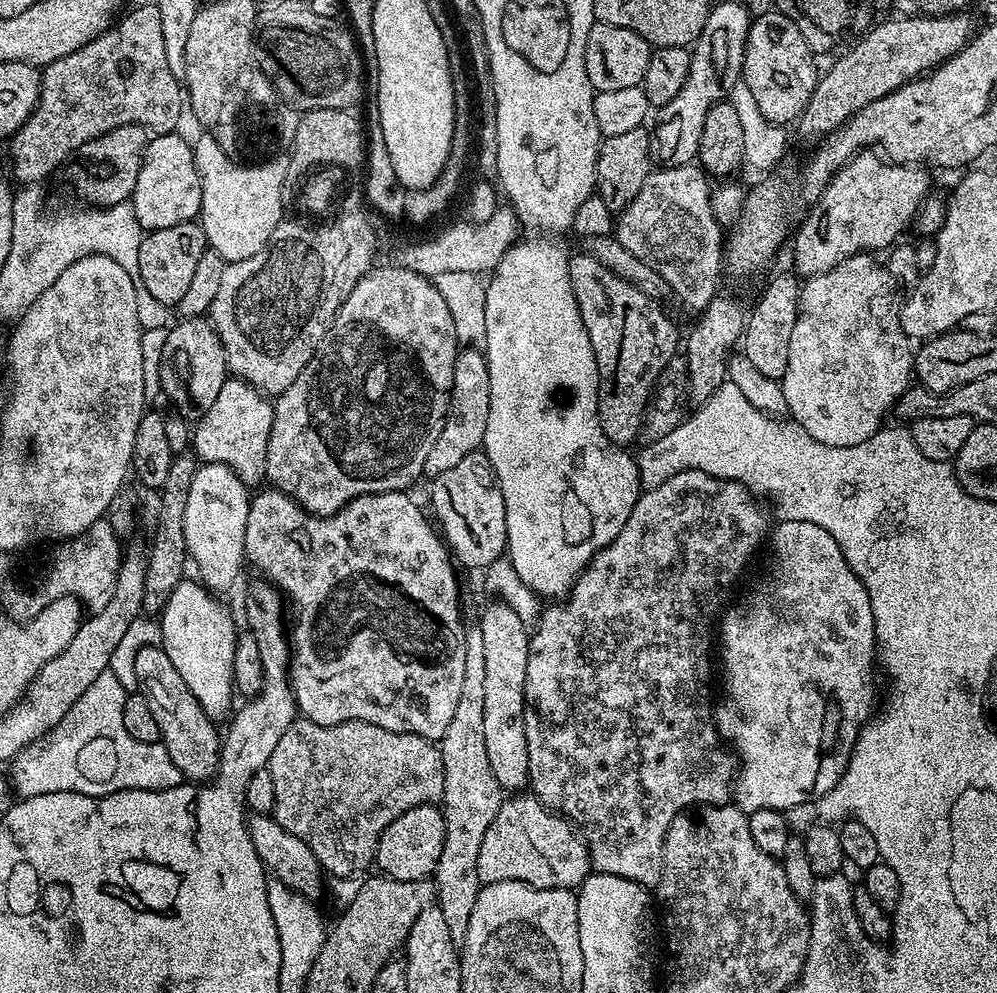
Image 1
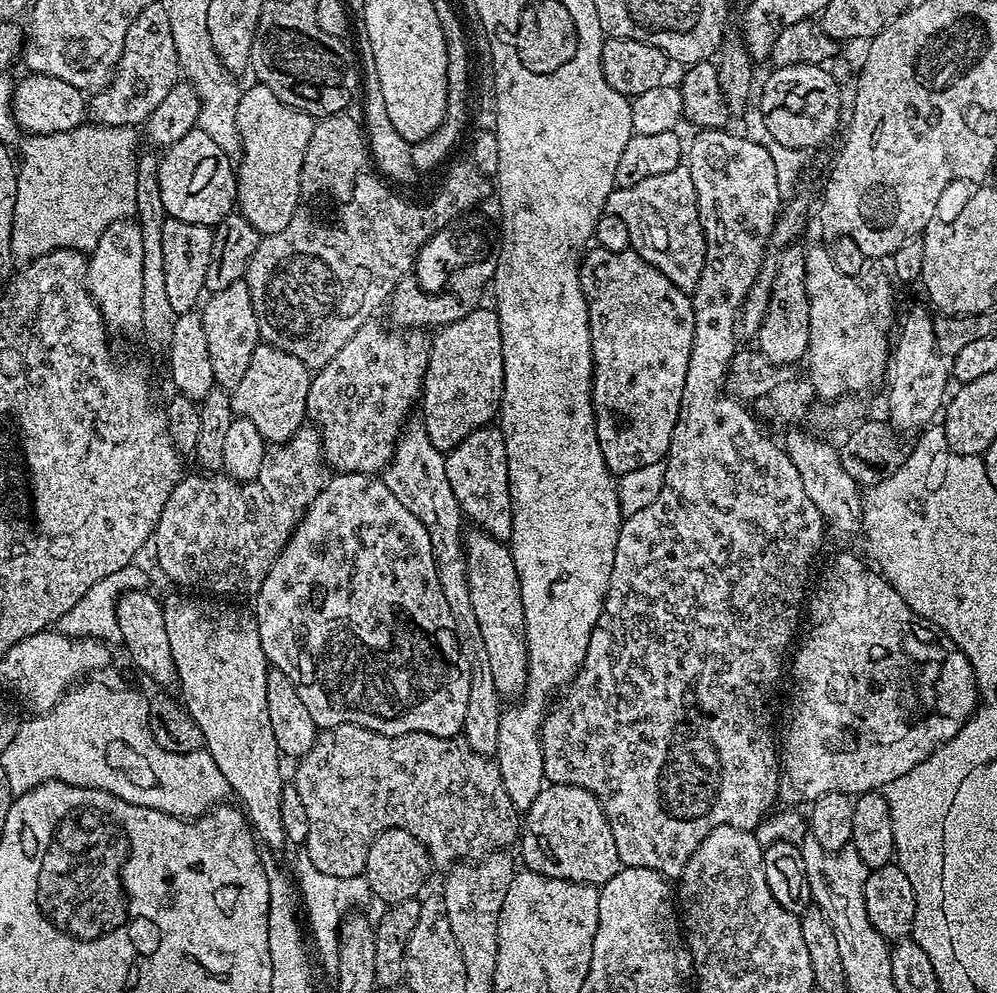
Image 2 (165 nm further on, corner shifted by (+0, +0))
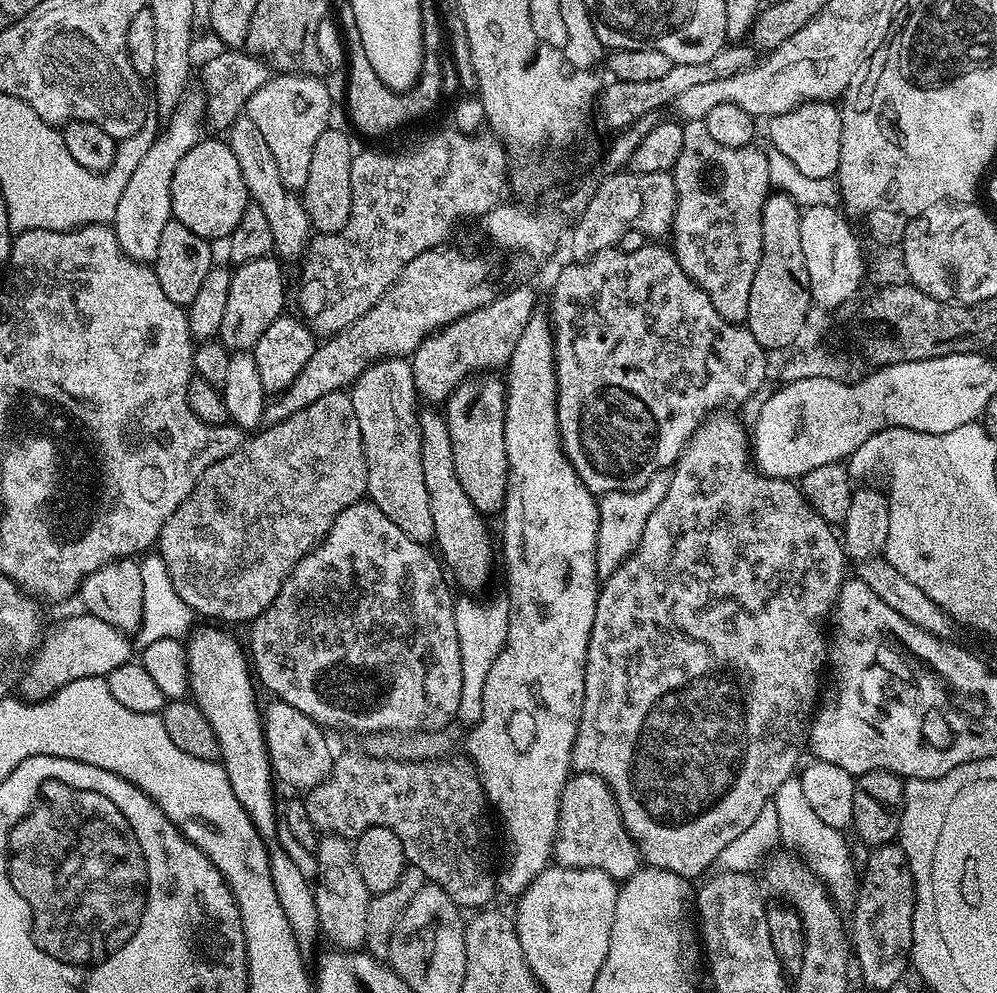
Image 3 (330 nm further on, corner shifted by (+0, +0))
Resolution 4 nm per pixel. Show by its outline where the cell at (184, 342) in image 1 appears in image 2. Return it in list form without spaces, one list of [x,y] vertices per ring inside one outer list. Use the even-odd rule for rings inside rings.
[[[239,280],[234,282],[234,286],[226,286],[226,290],[211,293],[203,304],[199,313],[202,330],[206,330],[206,350],[210,352],[212,379],[220,386],[235,386],[242,374],[246,374],[246,366],[250,366],[250,354],[254,354],[257,344],[261,343],[250,292],[243,280]]]

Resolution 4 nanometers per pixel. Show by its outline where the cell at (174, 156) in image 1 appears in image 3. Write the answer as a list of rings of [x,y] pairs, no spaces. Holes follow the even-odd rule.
[[[201,139],[199,144],[186,150],[182,162],[178,162],[172,183],[172,214],[175,219],[190,226],[194,234],[209,242],[217,242],[216,240],[223,241],[234,230],[234,226],[238,226],[239,220],[242,219],[242,210],[246,210],[250,197],[246,182],[242,182],[242,170],[238,170],[238,158],[234,158],[230,146],[223,139],[212,139],[216,140]]]

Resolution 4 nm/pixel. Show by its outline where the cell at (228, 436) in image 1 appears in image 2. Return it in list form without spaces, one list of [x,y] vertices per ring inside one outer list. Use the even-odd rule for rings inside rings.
[[[263,342],[250,354],[246,374],[231,389],[232,411],[254,424],[258,434],[272,446],[285,444],[306,420],[306,394],[310,379],[309,365],[281,348]]]

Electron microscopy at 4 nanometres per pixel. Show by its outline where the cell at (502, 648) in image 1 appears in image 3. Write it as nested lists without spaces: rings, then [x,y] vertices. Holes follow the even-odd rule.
[[[432,406],[419,409],[420,433],[422,434],[423,477],[426,481],[426,494],[430,494],[430,514],[434,517],[436,531],[435,547],[438,549],[439,559],[443,567],[450,573],[457,589],[468,594],[480,594],[484,587],[492,580],[492,563],[497,563],[498,552],[492,549],[492,532],[488,529],[489,521],[484,513],[479,512],[470,502],[466,490],[462,490],[462,482],[458,482],[458,474],[454,470],[454,445],[450,443],[450,426],[445,413]]]

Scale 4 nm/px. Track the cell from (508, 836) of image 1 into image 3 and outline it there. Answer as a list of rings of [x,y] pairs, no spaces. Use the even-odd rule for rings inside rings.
[[[576,772],[569,775],[560,799],[554,860],[561,868],[601,868],[603,872],[610,874],[618,882],[630,879],[636,869],[641,867],[640,852],[636,849],[635,842],[630,838],[622,822],[622,814],[618,810],[614,794],[602,778],[589,772]]]

